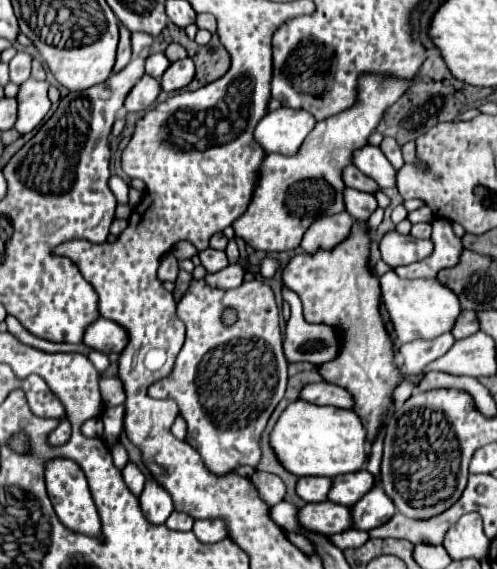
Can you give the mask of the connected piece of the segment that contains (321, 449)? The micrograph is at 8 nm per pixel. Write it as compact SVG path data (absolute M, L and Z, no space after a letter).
M306 401L290 403L274 429L270 431L270 447L280 465L296 477L322 475L336 477L360 471L366 463L366 431L360 417L352 409L320 407Z

